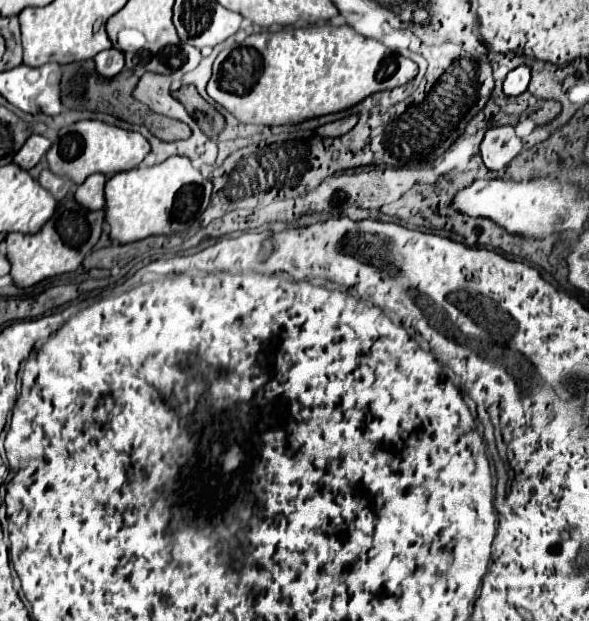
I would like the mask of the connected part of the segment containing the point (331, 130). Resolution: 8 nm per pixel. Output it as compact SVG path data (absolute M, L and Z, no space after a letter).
M351 114L351 116L345 116L345 118L341 118L341 120L337 120L337 122L331 122L331 124L325 124L325 126L321 126L319 128L319 134L325 134L325 136L341 136L341 134L345 134L345 132L349 132L355 124L357 124L357 120L359 120L359 114Z

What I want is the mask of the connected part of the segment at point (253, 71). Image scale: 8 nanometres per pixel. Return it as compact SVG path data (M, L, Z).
M315 24L307 28L287 28L281 32L257 32L247 36L241 44L233 44L221 50L215 58L213 74L207 82L207 94L245 124L279 126L299 124L309 118L347 110L363 98L381 90L403 86L415 76L417 64L413 60L403 58L377 40L369 40L357 34L355 30L351 30L351 26Z

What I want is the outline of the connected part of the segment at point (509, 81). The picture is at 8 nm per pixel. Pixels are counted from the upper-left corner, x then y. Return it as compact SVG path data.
M527 64L517 66L515 70L511 70L503 82L503 92L507 96L519 96L521 92L527 90L529 86L529 78L531 78L531 68Z

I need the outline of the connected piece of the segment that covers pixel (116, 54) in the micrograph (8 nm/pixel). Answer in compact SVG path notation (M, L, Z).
M109 48L95 56L95 64L97 64L97 72L101 76L113 78L123 70L123 54L117 48Z

